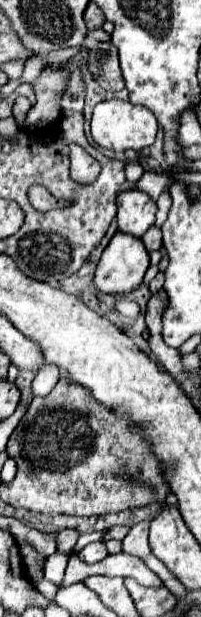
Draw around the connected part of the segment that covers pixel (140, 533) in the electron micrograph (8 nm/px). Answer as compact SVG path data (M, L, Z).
M143 521L139 525L135 525L127 537L123 539L123 551L129 553L129 555L135 555L139 557L141 561L145 561L147 565L151 565L153 573L157 573L171 589L171 593L177 597L177 595L183 595L185 593L185 587L173 577L173 573L169 573L169 569L151 553L149 549L149 543L147 543L147 535L149 535L149 521Z

